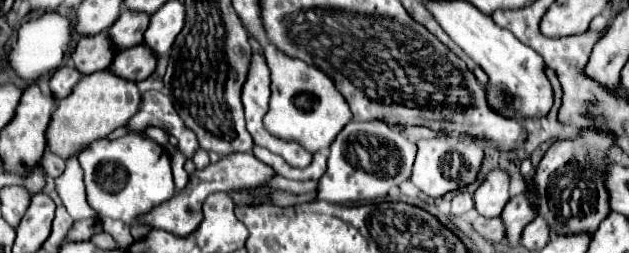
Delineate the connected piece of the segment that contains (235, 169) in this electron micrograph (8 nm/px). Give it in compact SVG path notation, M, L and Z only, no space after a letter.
M233 153L233 155L225 155L221 157L217 163L209 163L205 169L197 169L189 175L189 181L187 185L175 193L173 199L153 207L153 211L145 213L145 215L139 215L137 217L137 223L141 225L149 225L153 229L163 229L163 231L169 231L173 235L179 235L179 237L185 237L185 235L191 235L201 219L203 219L203 213L201 213L201 205L203 201L207 199L207 195L211 193L217 193L217 191L229 191L229 189L249 189L249 187L257 187L265 181L269 181L271 177L275 177L273 169L265 163L261 163L257 157L253 157L251 153Z

